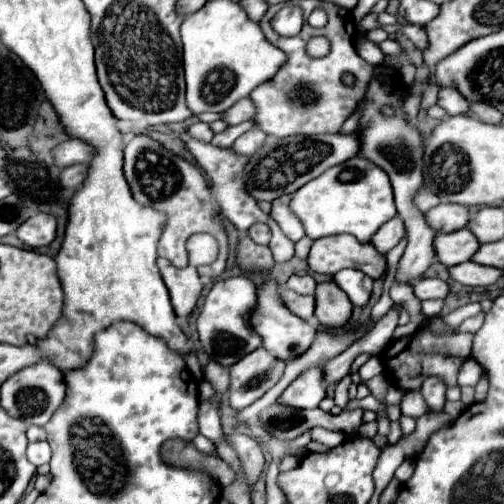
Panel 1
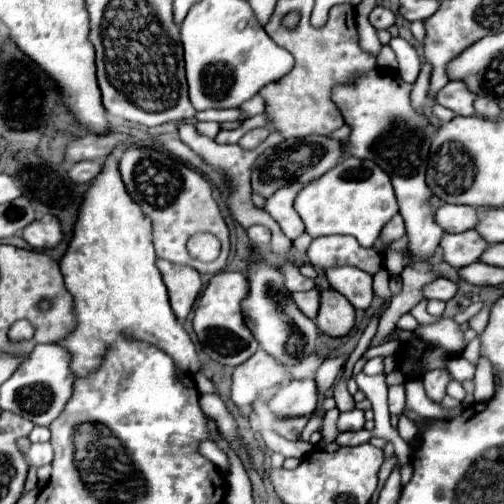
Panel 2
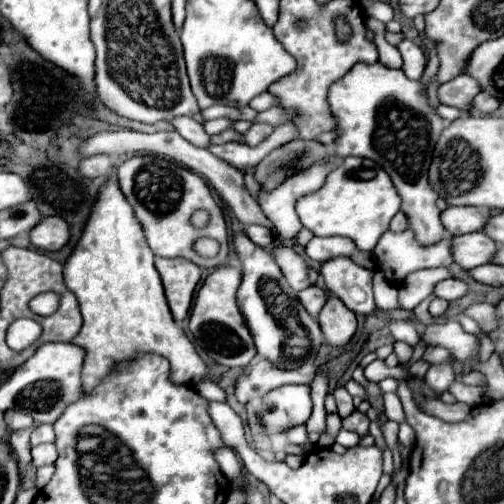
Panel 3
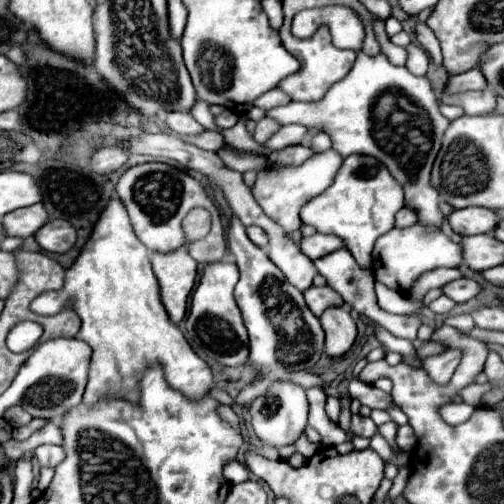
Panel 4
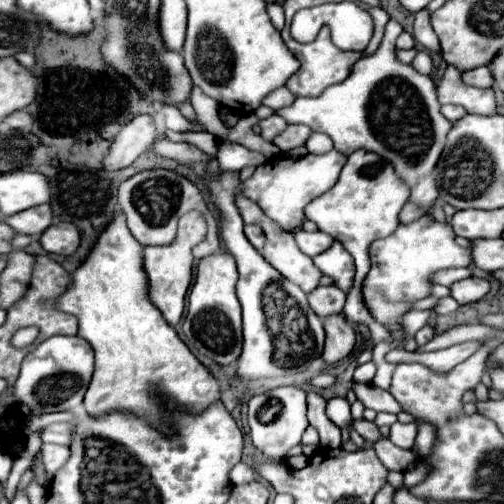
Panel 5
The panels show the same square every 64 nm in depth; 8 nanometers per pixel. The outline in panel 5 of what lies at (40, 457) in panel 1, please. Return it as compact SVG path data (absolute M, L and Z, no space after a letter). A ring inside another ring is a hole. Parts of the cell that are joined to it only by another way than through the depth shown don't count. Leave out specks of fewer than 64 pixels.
M42 444L42 462L46 466L46 470L50 474L56 474L56 470L60 470L68 458L70 458L70 448L68 446L58 446L58 444Z

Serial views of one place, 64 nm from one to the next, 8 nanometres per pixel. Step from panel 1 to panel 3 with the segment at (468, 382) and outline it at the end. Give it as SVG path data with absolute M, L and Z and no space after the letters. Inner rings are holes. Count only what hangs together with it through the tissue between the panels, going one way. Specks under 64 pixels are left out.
M428 346L426 348L426 352L422 354L422 358L426 360L426 362L442 362L442 360L448 360L450 358L450 352L446 350L446 348L442 348L442 346Z

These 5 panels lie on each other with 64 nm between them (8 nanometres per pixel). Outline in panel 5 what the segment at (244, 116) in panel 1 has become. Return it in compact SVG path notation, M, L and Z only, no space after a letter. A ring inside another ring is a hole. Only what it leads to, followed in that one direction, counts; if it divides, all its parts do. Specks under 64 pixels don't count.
M282 86L282 88L278 88L276 92L272 92L272 94L268 96L268 100L264 100L264 104L270 106L270 108L274 108L274 110L278 110L278 108L290 106L294 100L296 100L296 96L294 96L286 86Z

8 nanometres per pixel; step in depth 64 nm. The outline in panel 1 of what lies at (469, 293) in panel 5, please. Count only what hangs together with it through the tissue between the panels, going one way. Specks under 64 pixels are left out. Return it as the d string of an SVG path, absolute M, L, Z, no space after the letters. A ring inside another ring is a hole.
M420 278L414 284L414 294L420 300L428 300L428 298L446 298L450 292L450 286L444 280L438 278Z

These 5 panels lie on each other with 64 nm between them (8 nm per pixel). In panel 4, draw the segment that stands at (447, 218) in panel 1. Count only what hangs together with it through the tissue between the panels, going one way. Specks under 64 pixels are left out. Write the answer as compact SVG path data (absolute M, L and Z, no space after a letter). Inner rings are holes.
M464 208L464 210L454 210L448 216L448 222L452 230L460 236L474 236L474 234L490 234L498 228L500 224L500 214L486 210L486 208Z

